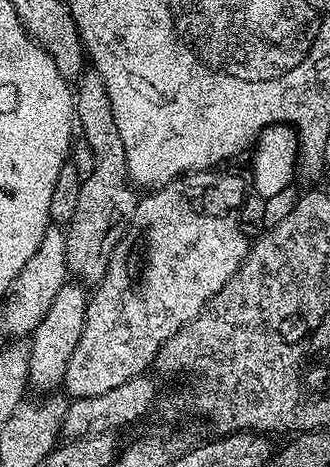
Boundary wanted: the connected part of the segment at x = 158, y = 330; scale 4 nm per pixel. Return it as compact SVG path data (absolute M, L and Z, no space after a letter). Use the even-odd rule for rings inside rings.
M204 170L202 172L188 172L186 176L178 176L176 180L171 180L163 185L146 193L147 196L138 201L135 206L135 217L131 219L127 233L117 242L113 254L109 258L109 266L101 278L99 284L94 285L87 301L87 317L85 318L85 328L81 330L81 336L77 341L77 348L73 350L73 358L69 358L69 370L65 370L65 378L62 387L65 389L68 397L80 400L81 398L93 398L97 394L106 394L108 390L113 390L113 386L121 386L121 382L129 382L135 376L144 375L150 369L158 356L161 346L177 330L181 330L191 320L196 320L199 313L209 301L233 278L233 274L243 264L247 257L249 239L241 229L235 225L235 220L231 216L223 216L226 212L231 212L234 208L239 208L243 204L243 180L239 176L234 176L231 172L219 172L223 170Z

